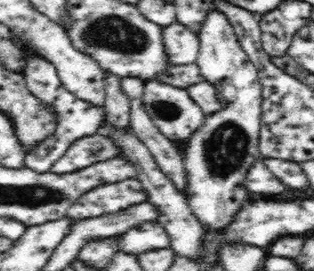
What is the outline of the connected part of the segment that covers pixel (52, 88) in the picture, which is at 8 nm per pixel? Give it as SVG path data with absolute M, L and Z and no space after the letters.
M37 55L30 56L23 74L28 90L37 96L37 99L40 99L46 107L50 107L56 117L54 132L24 152L25 166L37 173L45 173L50 171L50 167L68 150L73 141L100 132L104 118L99 107L75 97L63 87L58 79L57 70L51 62Z

